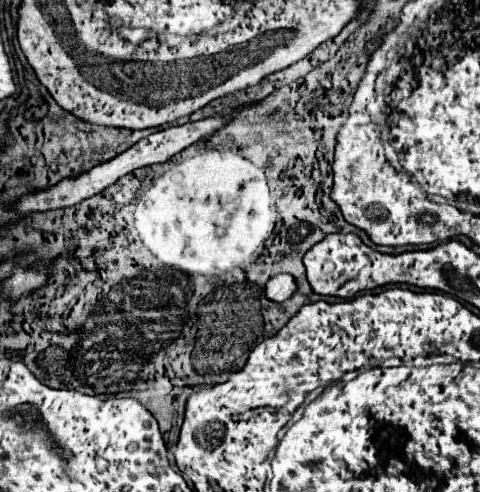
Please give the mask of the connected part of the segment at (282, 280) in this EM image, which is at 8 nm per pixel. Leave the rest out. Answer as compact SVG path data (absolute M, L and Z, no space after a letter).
M289 274L273 276L265 286L265 294L273 302L285 302L287 298L293 296L295 290L297 290L297 284L295 284L293 276L289 276Z

